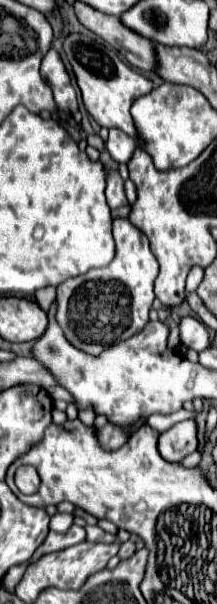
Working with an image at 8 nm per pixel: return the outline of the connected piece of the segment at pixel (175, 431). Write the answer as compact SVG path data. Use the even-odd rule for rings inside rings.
M194 420L180 422L170 430L162 432L158 438L158 452L168 462L180 462L184 456L196 452L196 424Z

